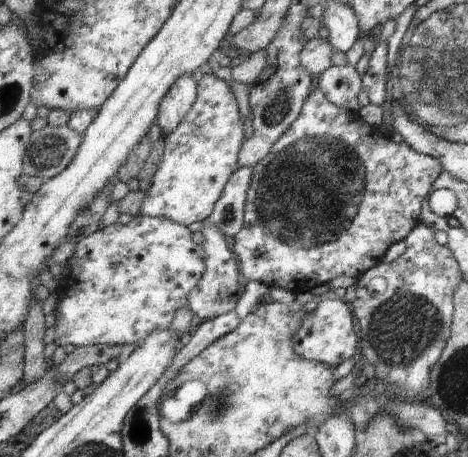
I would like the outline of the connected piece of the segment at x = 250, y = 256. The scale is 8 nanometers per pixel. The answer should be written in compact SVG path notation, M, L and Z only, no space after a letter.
M315 88L304 98L302 107L296 119L289 125L289 128L275 141L269 153L264 159L250 167L251 178L245 191L245 203L243 209L243 226L238 230L231 240L233 252L237 256L238 265L241 268L242 277L247 281L254 280L262 282L269 288L280 287L288 289L299 297L307 297L307 292L312 287L322 283L328 283L337 275L358 277L367 269L382 262L384 252L392 245L403 239L410 233L410 230L419 222L419 211L422 202L432 190L434 179L441 170L441 165L432 156L419 154L416 150L408 147L403 141L395 143L390 137L384 135L377 126L371 126L362 122L358 113L330 103L324 94Z

